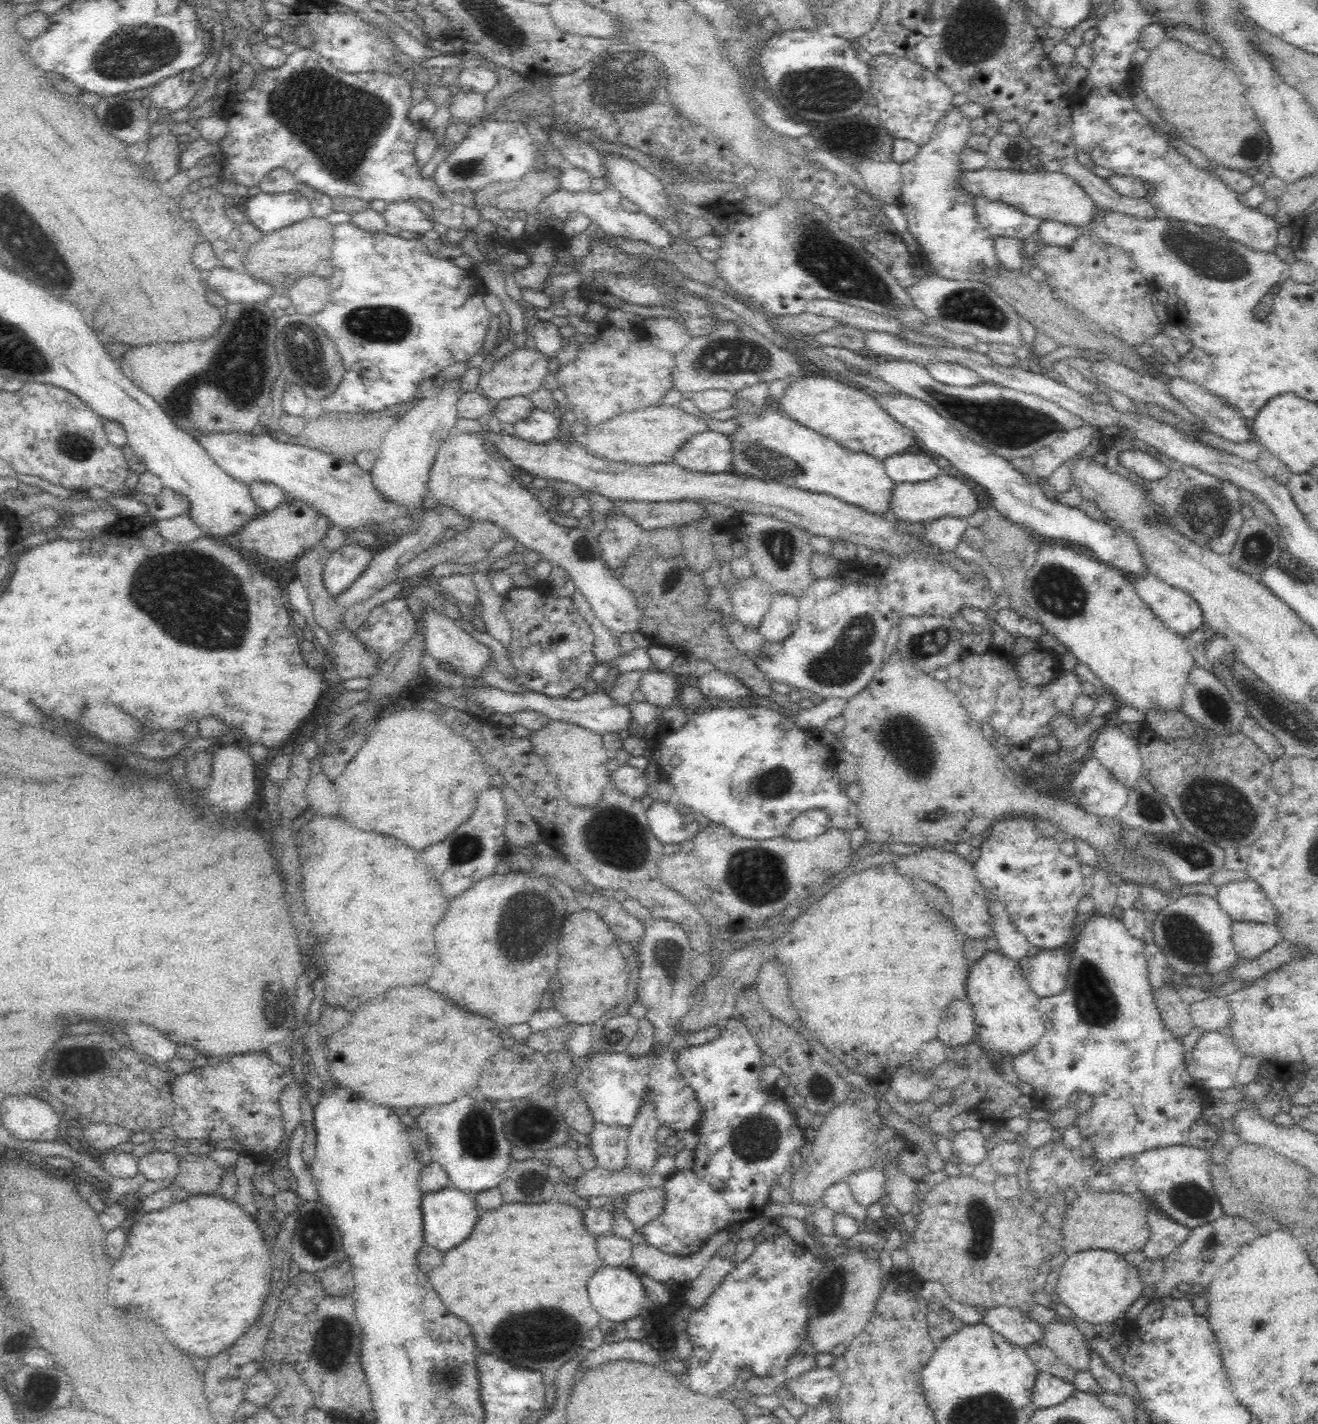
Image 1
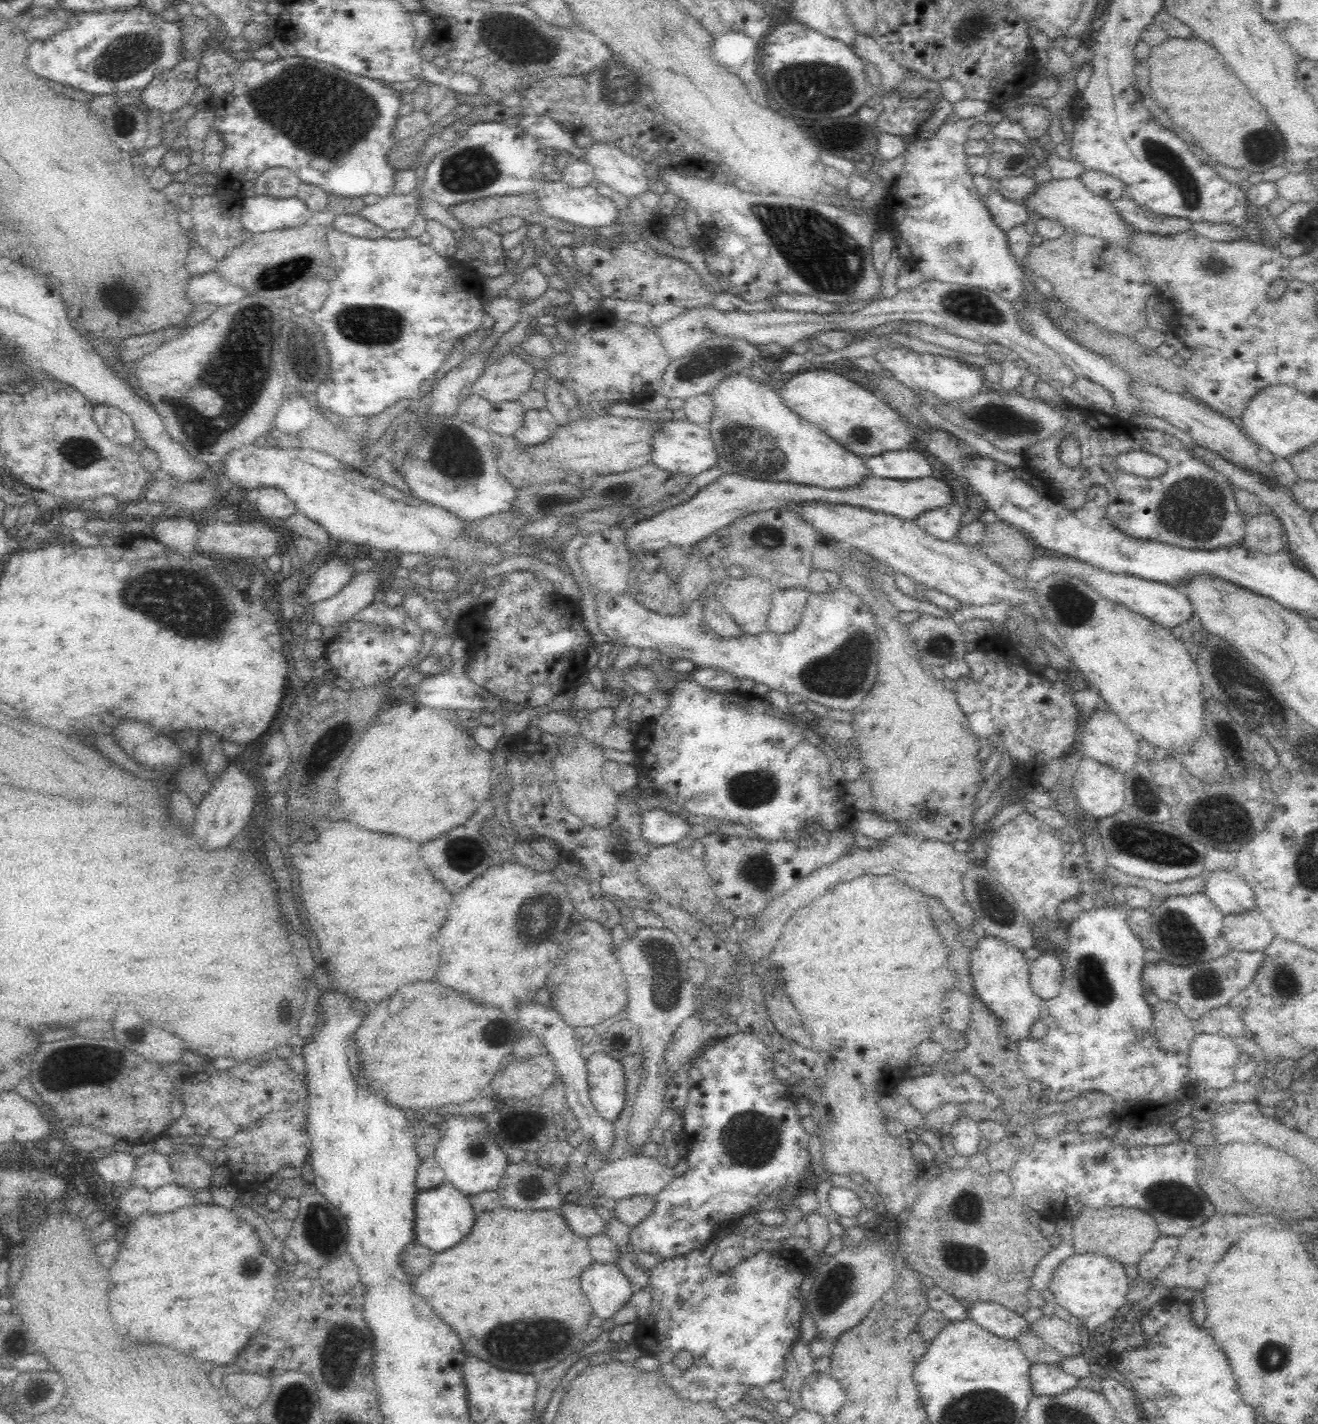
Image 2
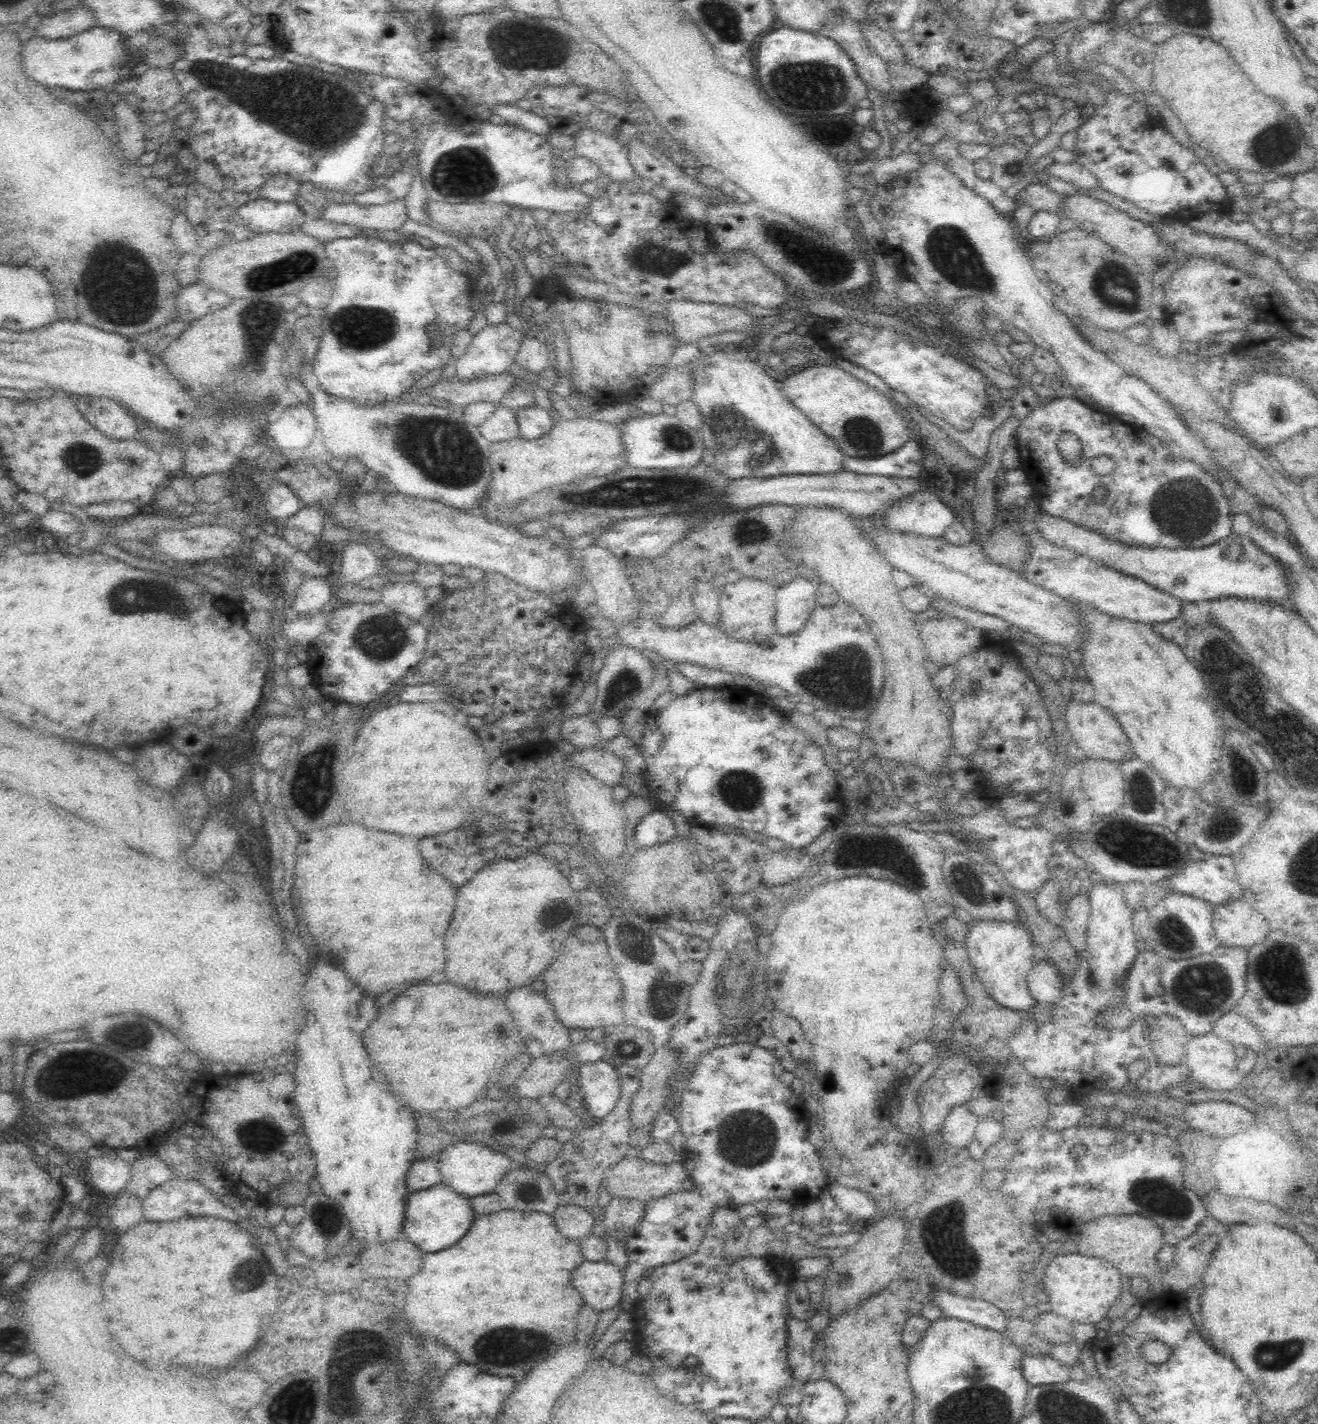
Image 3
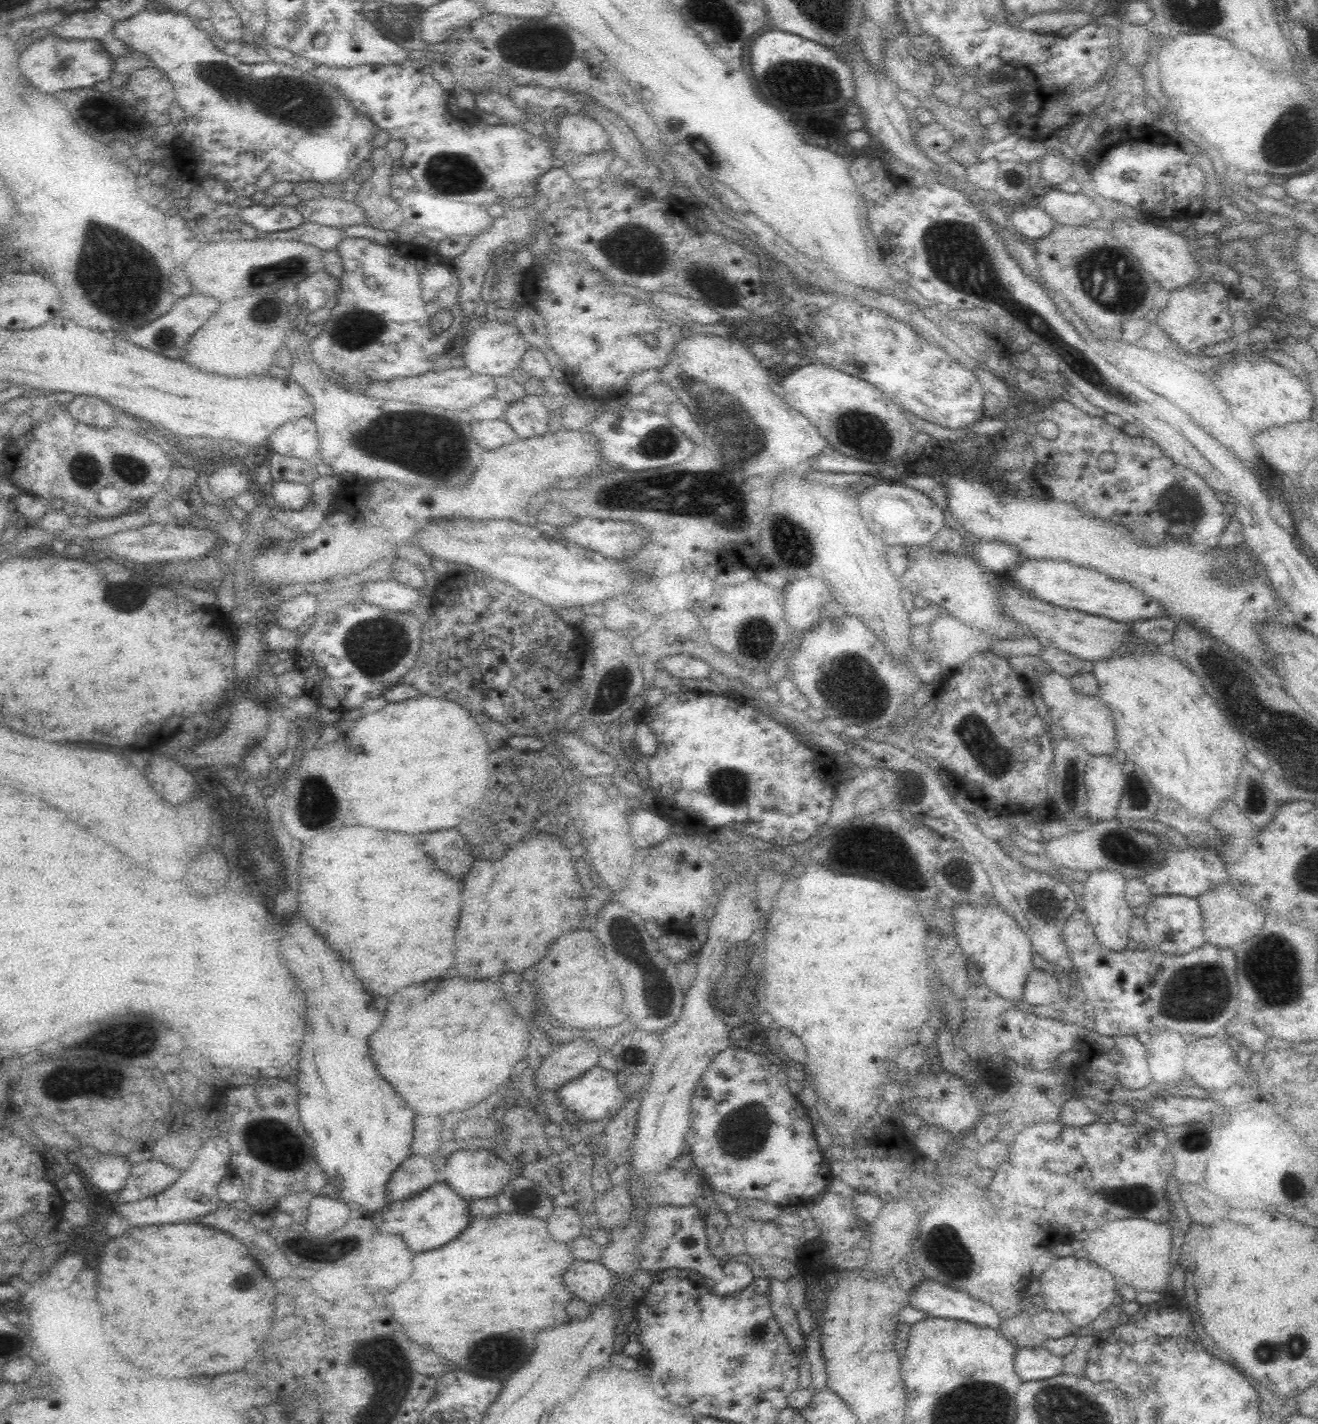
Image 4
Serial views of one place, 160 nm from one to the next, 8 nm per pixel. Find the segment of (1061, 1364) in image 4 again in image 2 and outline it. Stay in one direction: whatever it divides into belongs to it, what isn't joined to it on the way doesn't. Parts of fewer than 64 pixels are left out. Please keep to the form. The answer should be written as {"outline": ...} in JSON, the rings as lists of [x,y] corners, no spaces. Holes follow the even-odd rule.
{"outline":[[[1031,1363],[1029,1377],[1032,1390],[1037,1396],[1064,1394],[1078,1384],[1077,1378],[1058,1364]]]}

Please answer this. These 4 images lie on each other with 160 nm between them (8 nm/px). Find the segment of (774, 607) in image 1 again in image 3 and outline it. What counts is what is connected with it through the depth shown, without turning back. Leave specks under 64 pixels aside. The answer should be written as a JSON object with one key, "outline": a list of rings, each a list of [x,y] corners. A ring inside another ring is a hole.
{"outline":[[[799,577],[782,584],[775,594],[777,633],[790,636],[800,632],[819,605],[816,601],[820,583]]]}

